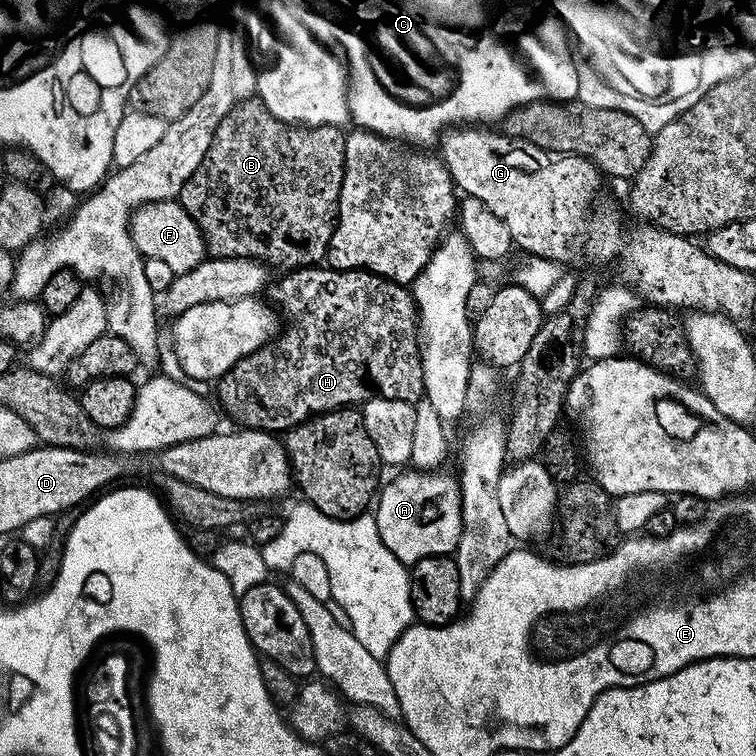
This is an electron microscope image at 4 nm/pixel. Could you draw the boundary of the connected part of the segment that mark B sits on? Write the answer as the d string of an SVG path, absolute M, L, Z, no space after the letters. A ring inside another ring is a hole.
M248 98L237 103L224 118L214 134L210 148L202 159L194 174L182 186L179 204L190 214L190 218L204 235L204 247L213 257L229 256L230 258L250 258L258 260L273 269L284 267L284 270L299 270L309 266L316 266L328 255L328 243L332 231L336 228L336 211L340 205L340 191L342 190L342 174L344 173L344 138L345 133L337 125L327 122L321 123L321 128L291 128L283 124L276 116L271 116L260 104L255 104L255 99Z

